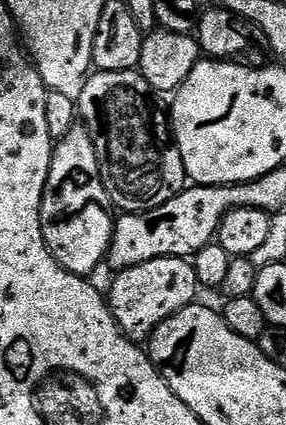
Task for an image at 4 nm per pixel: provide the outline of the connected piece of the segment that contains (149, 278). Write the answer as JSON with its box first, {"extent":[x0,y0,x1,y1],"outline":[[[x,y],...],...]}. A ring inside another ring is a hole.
{"extent":[106,256,201,342],"outline":[[[179,256],[154,258],[150,262],[142,262],[125,272],[116,272],[116,281],[112,289],[107,289],[106,299],[112,316],[118,322],[124,335],[129,340],[144,342],[152,335],[154,322],[170,318],[178,310],[197,299],[196,292],[201,291],[198,274],[187,259]]]}

